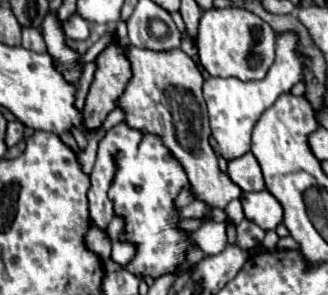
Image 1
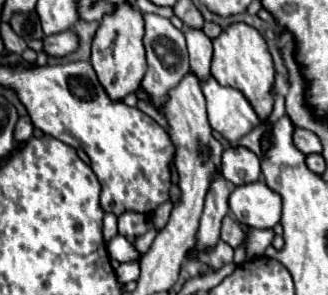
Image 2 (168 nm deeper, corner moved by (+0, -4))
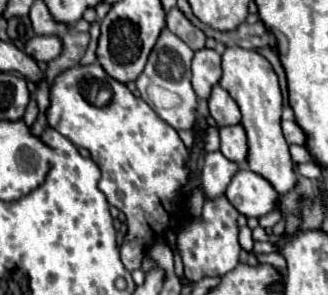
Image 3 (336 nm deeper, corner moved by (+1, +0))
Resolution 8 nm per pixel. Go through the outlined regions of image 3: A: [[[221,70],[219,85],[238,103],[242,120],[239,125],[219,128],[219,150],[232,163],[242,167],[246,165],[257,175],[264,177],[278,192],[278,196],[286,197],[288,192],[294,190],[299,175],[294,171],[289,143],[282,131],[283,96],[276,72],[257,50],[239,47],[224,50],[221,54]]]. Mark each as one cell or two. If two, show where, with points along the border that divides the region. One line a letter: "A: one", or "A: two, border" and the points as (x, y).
A: two, border (241, 124), (247, 140), (246, 164)

